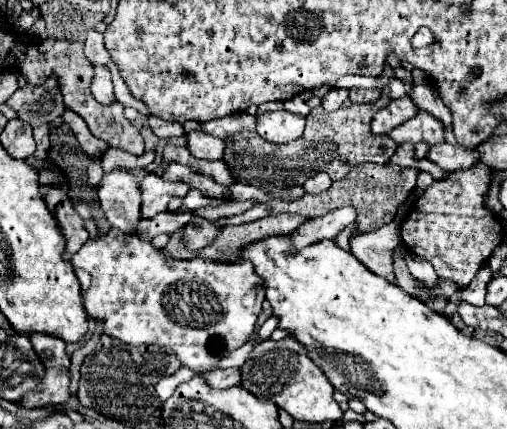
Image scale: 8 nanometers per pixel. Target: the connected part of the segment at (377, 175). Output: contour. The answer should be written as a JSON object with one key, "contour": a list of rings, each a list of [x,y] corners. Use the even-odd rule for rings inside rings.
{"contour":[[[362,163],[356,165],[344,179],[334,181],[326,191],[322,193],[306,193],[300,199],[294,201],[284,201],[284,199],[272,199],[268,205],[272,207],[272,215],[278,213],[298,213],[306,217],[320,217],[326,215],[328,211],[344,205],[354,205],[358,209],[358,231],[374,231],[380,229],[382,225],[390,223],[396,215],[396,209],[406,197],[416,189],[416,169],[412,167],[400,167],[394,163],[378,165],[378,163]]]}

